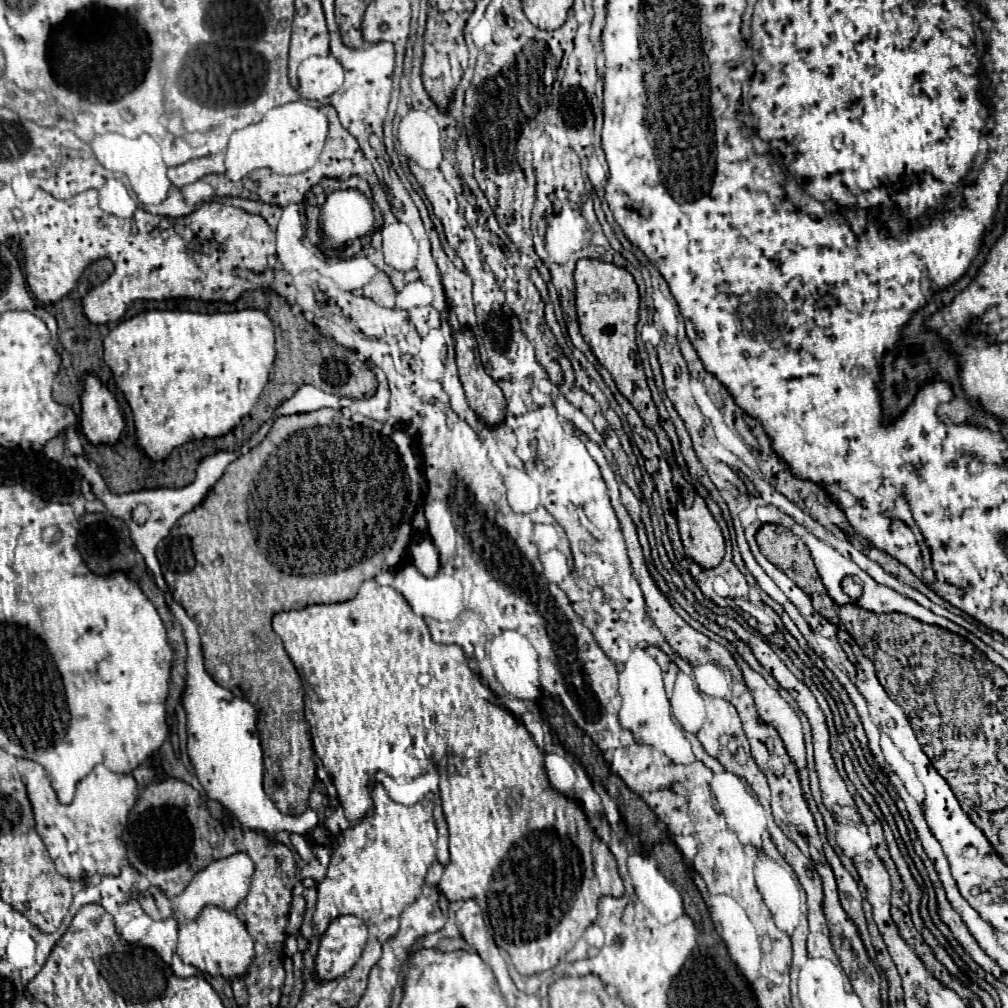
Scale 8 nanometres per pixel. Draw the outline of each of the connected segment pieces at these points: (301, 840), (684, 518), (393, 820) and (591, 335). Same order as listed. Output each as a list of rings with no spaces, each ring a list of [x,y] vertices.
[[[290,834],[290,840],[295,851],[306,863],[309,863],[311,860],[313,860],[314,855],[312,850],[303,836],[298,834]]]
[[[697,494],[695,502],[685,506],[679,498],[675,516],[685,554],[703,568],[715,568],[725,556],[725,538],[705,500]]]
[[[375,784],[371,798],[373,798],[373,808],[371,808],[371,812],[369,812],[367,816],[363,816],[355,826],[347,828],[345,832],[341,832],[341,834],[335,838],[335,850],[333,850],[333,854],[331,854],[331,862],[329,862],[327,876],[317,884],[317,906],[315,906],[315,914],[313,914],[313,924],[317,926],[319,932],[323,932],[323,928],[327,928],[327,924],[329,924],[335,916],[341,916],[341,914],[357,914],[357,918],[361,918],[361,920],[367,924],[367,928],[369,928],[369,944],[367,944],[367,948],[365,948],[365,952],[363,952],[363,958],[361,958],[361,960],[353,966],[353,970],[347,974],[347,976],[357,976],[357,980],[365,980],[365,984],[367,984],[369,970],[375,966],[375,960],[381,958],[381,948],[383,948],[383,944],[385,944],[389,938],[393,938],[395,932],[399,930],[399,916],[401,916],[403,908],[405,908],[407,904],[411,904],[411,902],[417,900],[417,896],[419,896],[419,892],[421,892],[421,888],[423,888],[423,884],[425,884],[427,862],[431,864],[431,862],[435,860],[435,844],[437,844],[437,828],[435,828],[435,822],[433,822],[433,804],[431,804],[431,802],[421,800],[421,802],[417,802],[417,804],[411,806],[411,808],[409,808],[409,806],[403,806],[403,804],[397,804],[397,802],[393,802],[393,800],[385,794],[385,790],[383,790],[381,784]]]
[[[579,260],[577,268],[575,268],[575,288],[577,288],[575,290],[577,292],[575,294],[577,320],[579,320],[581,334],[583,334],[585,342],[591,346],[599,364],[611,372],[619,392],[635,406],[635,410],[639,412],[639,416],[643,418],[647,428],[651,428],[655,432],[655,436],[659,438],[659,446],[663,448],[663,454],[665,454],[665,458],[671,466],[671,472],[673,472],[675,488],[683,496],[693,492],[693,486],[683,478],[683,474],[675,462],[669,436],[659,422],[657,406],[651,398],[651,390],[647,388],[647,378],[645,378],[645,372],[641,366],[637,340],[635,340],[635,336],[637,336],[635,326],[639,322],[639,288],[633,280],[633,276],[625,268],[615,266],[611,262]]]

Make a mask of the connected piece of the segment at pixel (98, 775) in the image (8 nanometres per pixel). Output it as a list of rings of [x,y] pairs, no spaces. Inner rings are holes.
[[[17,758],[17,768],[33,804],[37,832],[43,838],[57,872],[69,880],[81,880],[93,874],[119,874],[121,862],[125,860],[125,846],[119,836],[139,794],[135,778],[131,774],[115,774],[99,764],[89,776],[79,780],[73,802],[61,804],[39,762]]]

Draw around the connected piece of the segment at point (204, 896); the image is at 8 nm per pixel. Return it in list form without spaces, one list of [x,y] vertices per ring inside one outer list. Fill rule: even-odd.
[[[235,854],[229,858],[215,860],[205,870],[197,872],[193,876],[193,880],[189,882],[189,886],[177,898],[173,898],[173,902],[175,902],[177,910],[187,920],[193,920],[203,910],[203,906],[207,906],[207,904],[215,904],[219,908],[233,910],[247,896],[249,884],[251,884],[251,874],[253,874],[253,862],[247,854]]]

